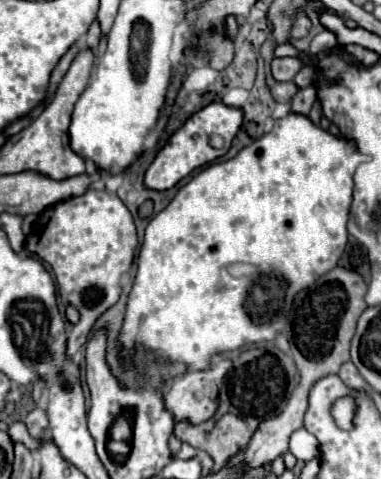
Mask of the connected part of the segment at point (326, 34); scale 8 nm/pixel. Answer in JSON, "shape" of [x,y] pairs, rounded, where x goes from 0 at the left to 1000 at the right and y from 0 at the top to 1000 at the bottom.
{"shape":[[[853,61],[848,69],[837,69],[837,73],[827,73],[827,77],[822,77],[811,106],[816,106],[816,111],[827,111],[827,115],[837,115],[837,111],[853,111],[853,106],[874,102],[879,94],[885,94],[885,73],[879,73],[874,65]]]}

